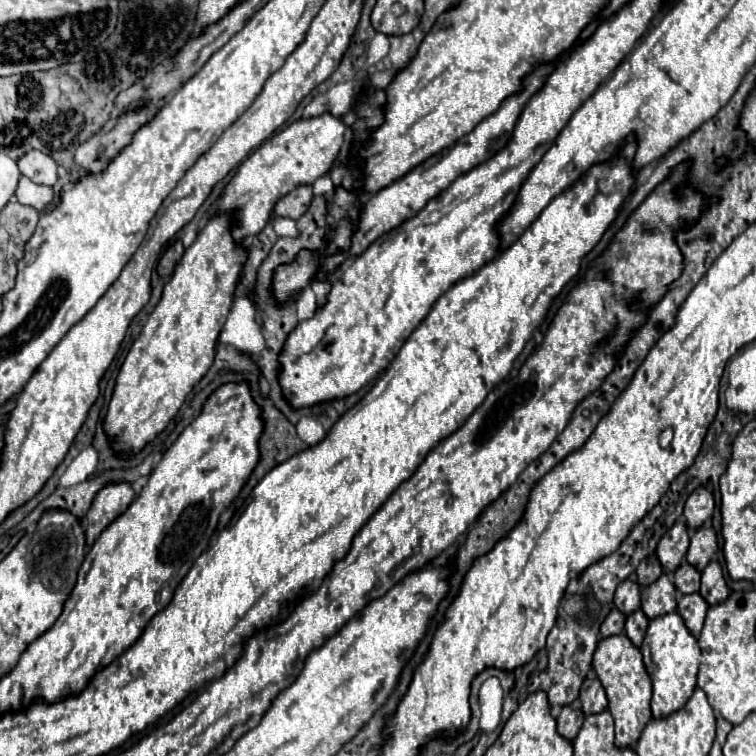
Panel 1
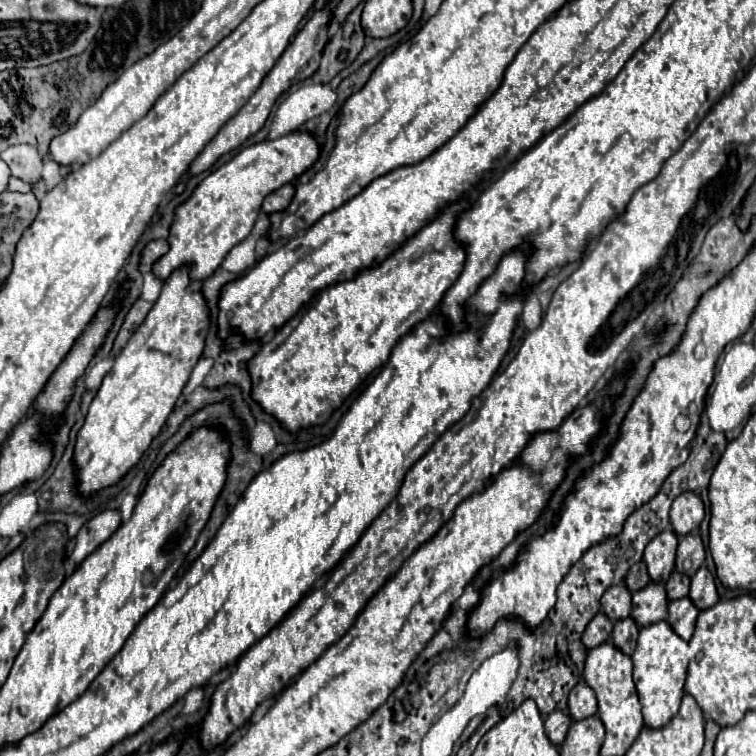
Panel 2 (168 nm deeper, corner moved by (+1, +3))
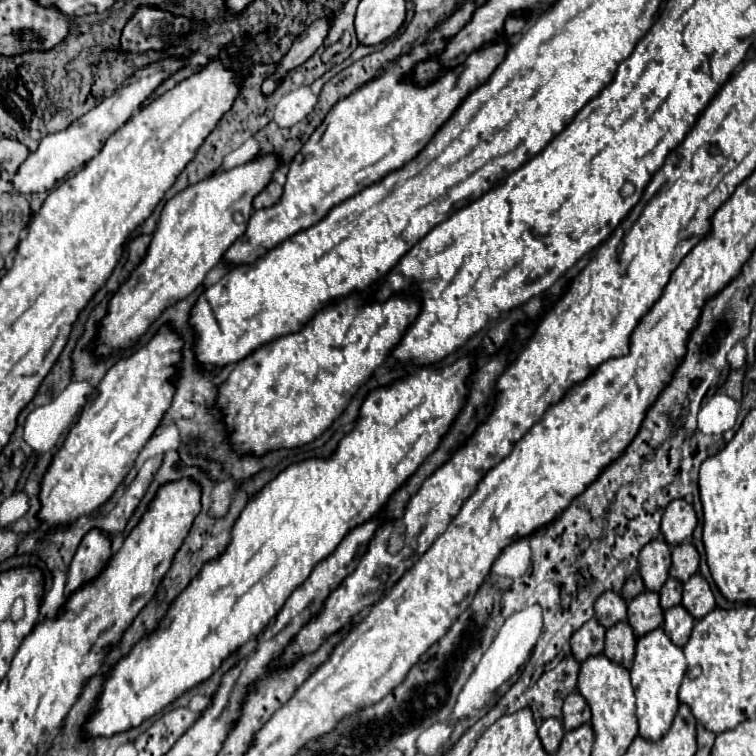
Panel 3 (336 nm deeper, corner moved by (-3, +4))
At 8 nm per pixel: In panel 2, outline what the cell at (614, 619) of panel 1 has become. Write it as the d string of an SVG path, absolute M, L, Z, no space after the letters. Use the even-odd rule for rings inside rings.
M598 613L586 627L586 631L582 633L582 643L586 649L594 649L606 641L610 641L610 633L612 633L612 623L610 619L606 619L606 615Z

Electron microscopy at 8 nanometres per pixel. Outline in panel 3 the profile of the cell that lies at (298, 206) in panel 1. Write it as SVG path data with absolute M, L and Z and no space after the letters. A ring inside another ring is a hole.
M270 182L256 198L254 198L254 208L260 210L260 208L268 208L268 206L274 206L278 204L282 198L282 186L276 184L276 182Z

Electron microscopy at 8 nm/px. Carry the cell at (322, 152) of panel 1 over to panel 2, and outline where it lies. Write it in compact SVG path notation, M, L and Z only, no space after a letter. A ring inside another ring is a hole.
M294 131L280 139L262 141L242 149L228 163L204 177L192 195L174 209L174 221L168 235L170 249L152 265L154 277L168 279L172 271L180 267L188 267L190 281L210 277L220 267L226 253L250 235L262 199L302 175L302 171L318 159L318 151L320 145L316 139L310 139L310 133Z

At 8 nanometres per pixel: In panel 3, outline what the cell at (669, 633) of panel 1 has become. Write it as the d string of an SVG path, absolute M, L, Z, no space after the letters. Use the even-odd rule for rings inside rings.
M662 628L652 630L650 634L644 634L638 638L636 646L636 658L634 666L630 670L632 676L632 688L636 696L636 716L640 726L640 736L646 740L658 740L670 730L670 722L674 720L674 714L678 712L678 688L682 684L682 678L686 674L686 658L680 646L670 642L668 634Z

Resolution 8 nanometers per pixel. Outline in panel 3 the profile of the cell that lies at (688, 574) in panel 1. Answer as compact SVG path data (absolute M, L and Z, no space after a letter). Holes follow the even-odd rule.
M668 578L660 590L660 606L666 610L678 606L680 602L682 602L682 582L678 582L676 578Z

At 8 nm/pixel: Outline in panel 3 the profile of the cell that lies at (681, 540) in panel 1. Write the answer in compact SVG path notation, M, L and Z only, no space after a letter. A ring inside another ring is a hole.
M662 538L648 542L638 556L638 564L640 564L640 574L642 580L646 584L646 590L658 592L666 578L668 578L668 570L670 570L670 544Z

